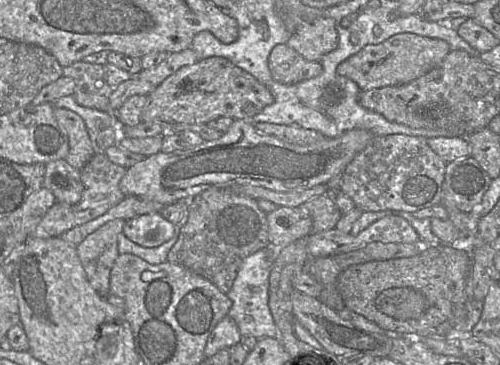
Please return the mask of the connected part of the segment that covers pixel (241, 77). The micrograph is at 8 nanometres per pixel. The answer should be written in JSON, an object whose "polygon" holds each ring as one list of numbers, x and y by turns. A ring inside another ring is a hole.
{"polygon":[[212,56,182,66,157,85,148,95,141,121,172,126,177,123,207,124,221,116,252,120,273,102,271,91,253,75,224,57]]}

